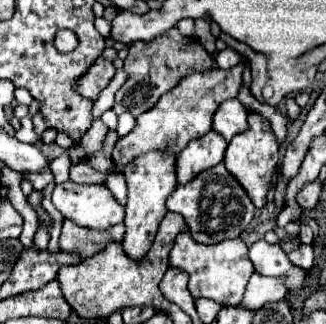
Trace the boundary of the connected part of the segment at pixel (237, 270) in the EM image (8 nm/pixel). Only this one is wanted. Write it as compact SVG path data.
M183 232L175 240L175 246L169 254L169 262L171 266L183 268L189 274L189 292L195 300L209 298L221 306L241 304L247 280L253 274L253 264L247 258L247 246L241 238L223 240L219 244L205 246L205 244L193 242L189 232Z

